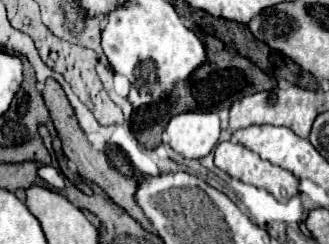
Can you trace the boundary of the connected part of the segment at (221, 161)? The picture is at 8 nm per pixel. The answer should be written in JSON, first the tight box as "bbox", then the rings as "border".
{"bbox":[214,143,298,203],"border":[[[218,143],[214,151],[214,165],[242,183],[266,189],[280,203],[288,203],[298,193],[298,179],[290,171],[260,159],[252,151],[248,153],[248,149],[240,143]]]}

